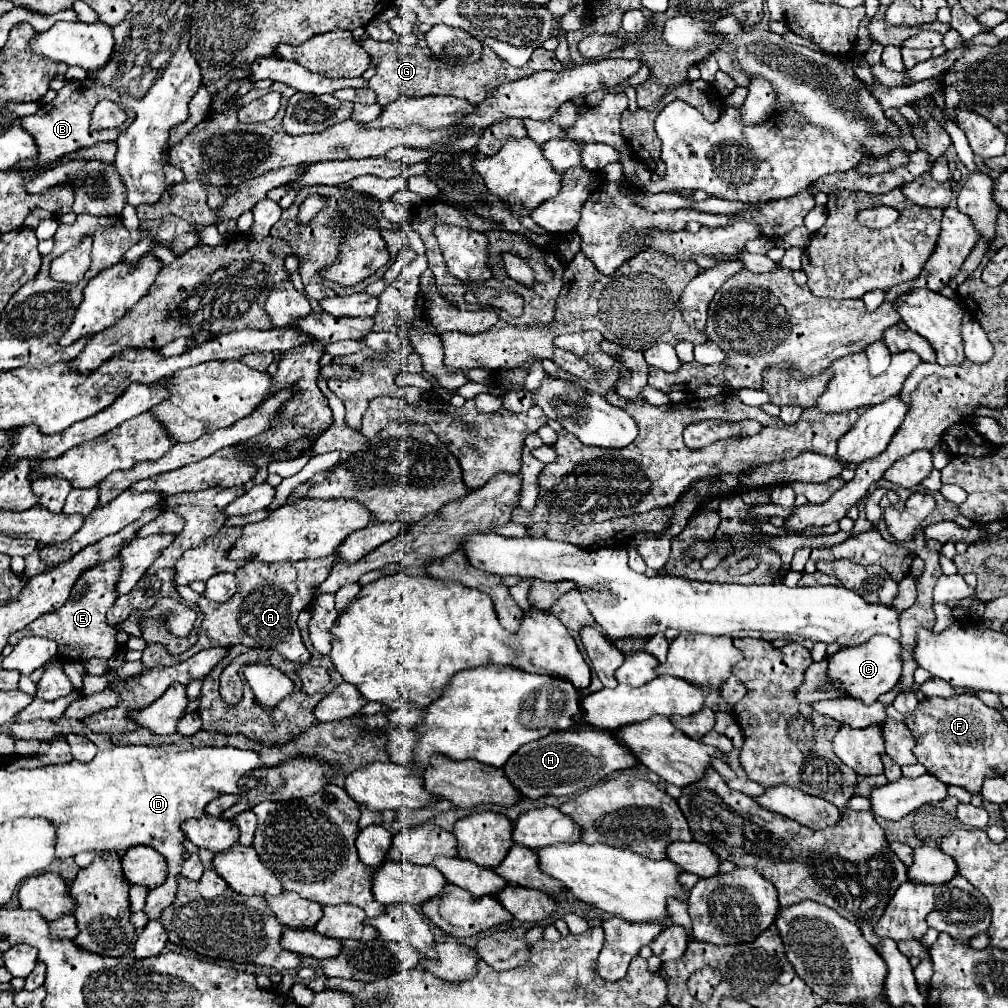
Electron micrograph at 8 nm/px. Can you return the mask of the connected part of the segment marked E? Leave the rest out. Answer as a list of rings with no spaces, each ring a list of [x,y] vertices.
[[[115,556],[115,558],[107,560],[107,562],[101,562],[101,564],[93,566],[93,568],[83,570],[81,576],[77,578],[73,590],[71,590],[71,596],[67,598],[65,606],[61,606],[59,610],[53,610],[49,614],[43,614],[41,618],[33,620],[27,628],[23,628],[17,634],[9,636],[9,644],[17,644],[23,636],[35,636],[37,634],[37,636],[45,636],[45,638],[57,642],[61,660],[71,658],[71,660],[83,662],[83,660],[89,660],[93,656],[107,660],[109,656],[117,654],[117,650],[119,650],[117,634],[119,632],[141,636],[141,630],[131,628],[131,622],[111,626],[107,622],[107,618],[105,618],[107,610],[117,600],[117,582],[119,582],[121,570],[123,570],[123,562],[119,560],[119,556]]]

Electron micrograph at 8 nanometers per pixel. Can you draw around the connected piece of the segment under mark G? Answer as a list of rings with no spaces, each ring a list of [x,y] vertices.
[[[399,40],[383,42],[383,60],[377,64],[377,74],[369,80],[369,88],[379,94],[379,104],[387,106],[389,102],[401,96],[459,96],[469,102],[483,102],[485,100],[485,84],[503,84],[523,76],[529,76],[539,70],[563,70],[563,64],[555,58],[555,52],[545,48],[537,48],[531,60],[515,68],[501,60],[489,46],[483,46],[481,58],[471,66],[447,66],[441,60],[435,60],[429,48],[405,46]]]

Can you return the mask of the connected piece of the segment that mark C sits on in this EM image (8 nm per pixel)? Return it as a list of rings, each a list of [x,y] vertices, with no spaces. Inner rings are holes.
[[[875,634],[863,644],[841,648],[837,654],[829,656],[829,678],[835,688],[847,690],[851,698],[859,698],[865,704],[873,704],[881,694],[897,686],[903,668],[901,652],[903,652],[901,640],[895,640],[887,634]]]

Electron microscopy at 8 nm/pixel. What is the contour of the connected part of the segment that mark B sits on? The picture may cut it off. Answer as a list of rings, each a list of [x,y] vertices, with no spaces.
[[[85,78],[79,82],[67,82],[59,92],[57,98],[49,104],[43,104],[35,114],[31,116],[23,116],[21,118],[21,126],[35,138],[37,144],[37,154],[33,156],[33,160],[21,160],[17,162],[15,168],[25,170],[25,168],[33,168],[33,166],[43,166],[49,164],[53,160],[57,160],[59,156],[85,148],[85,146],[93,146],[99,142],[109,142],[109,140],[117,140],[117,136],[135,120],[135,112],[127,110],[127,120],[123,124],[123,128],[115,128],[115,130],[99,130],[99,132],[91,132],[89,130],[89,120],[91,120],[91,110],[99,101],[108,99],[117,101],[117,92],[110,86],[96,84],[93,80]]]

